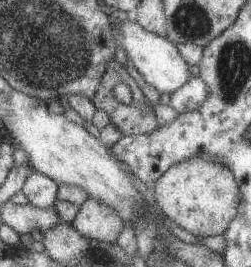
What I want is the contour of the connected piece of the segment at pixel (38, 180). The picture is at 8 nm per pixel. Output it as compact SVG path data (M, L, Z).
M32 170L28 173L21 191L29 203L37 209L49 209L54 207L57 201L58 185L55 184L48 176Z

